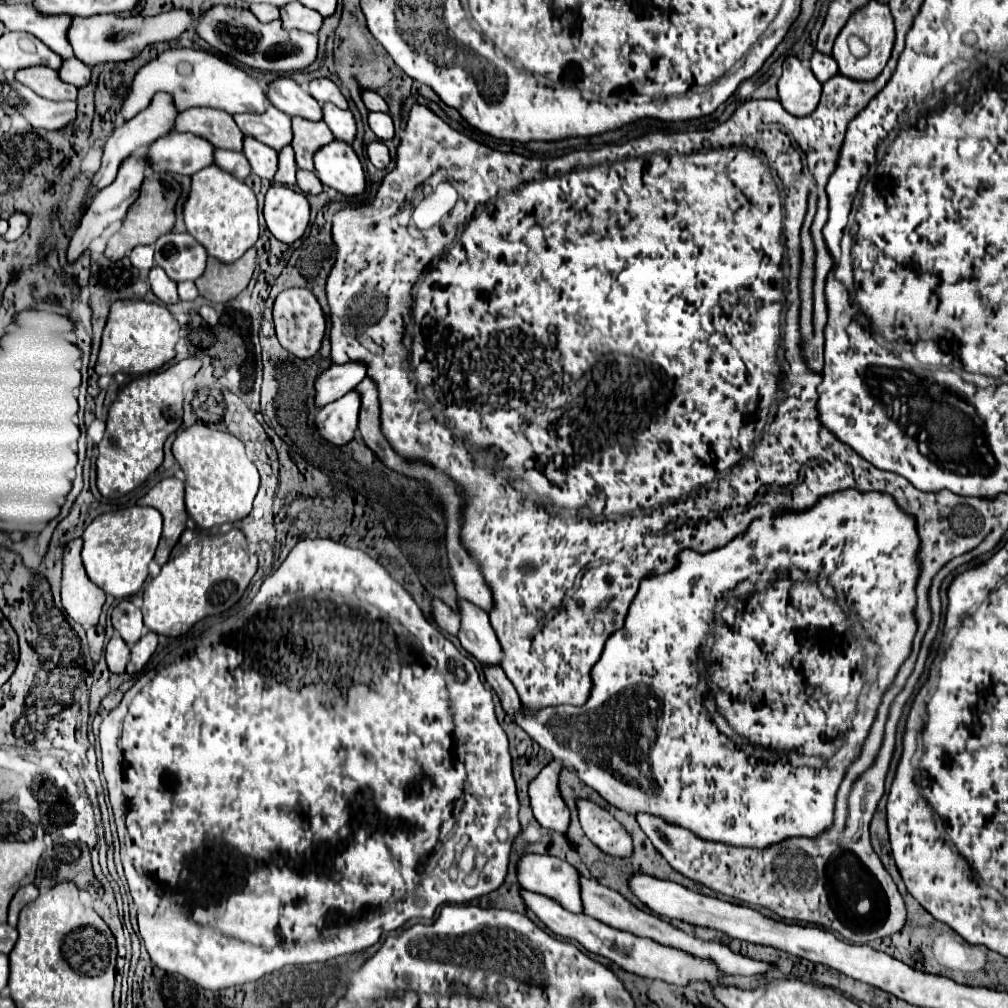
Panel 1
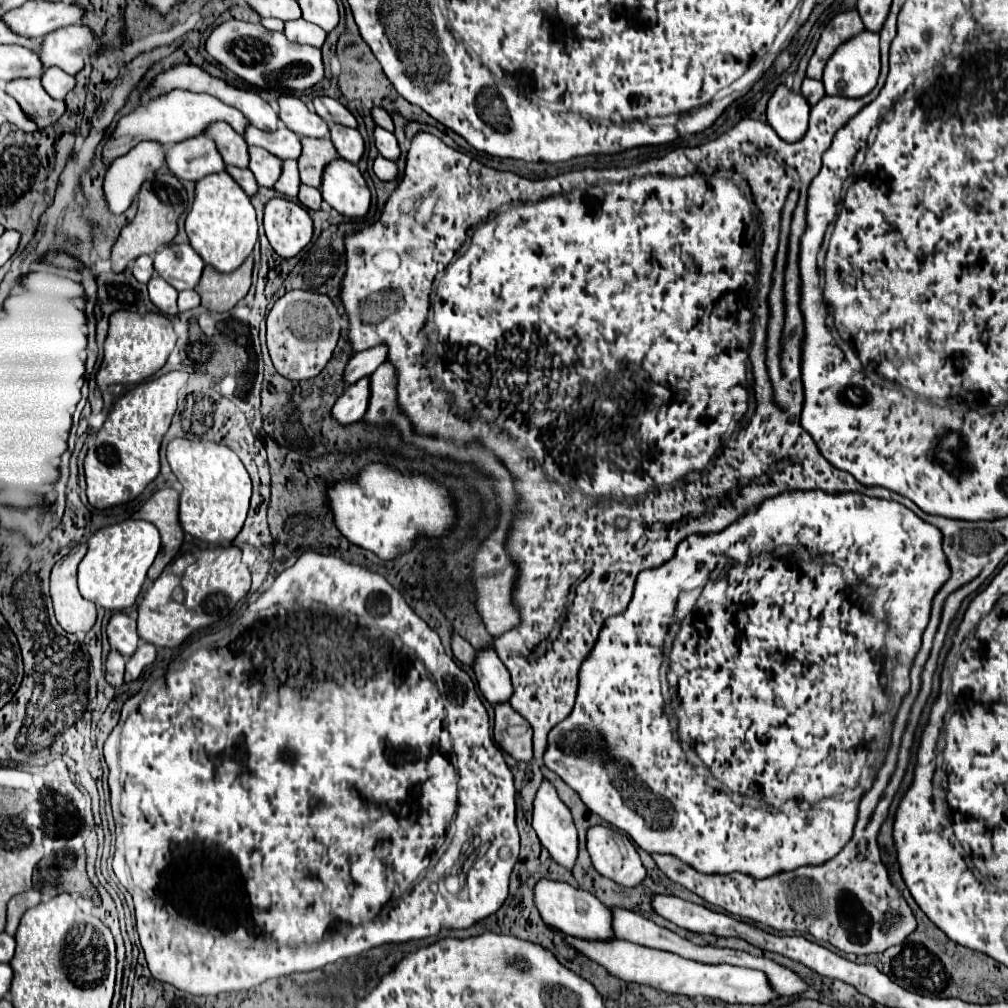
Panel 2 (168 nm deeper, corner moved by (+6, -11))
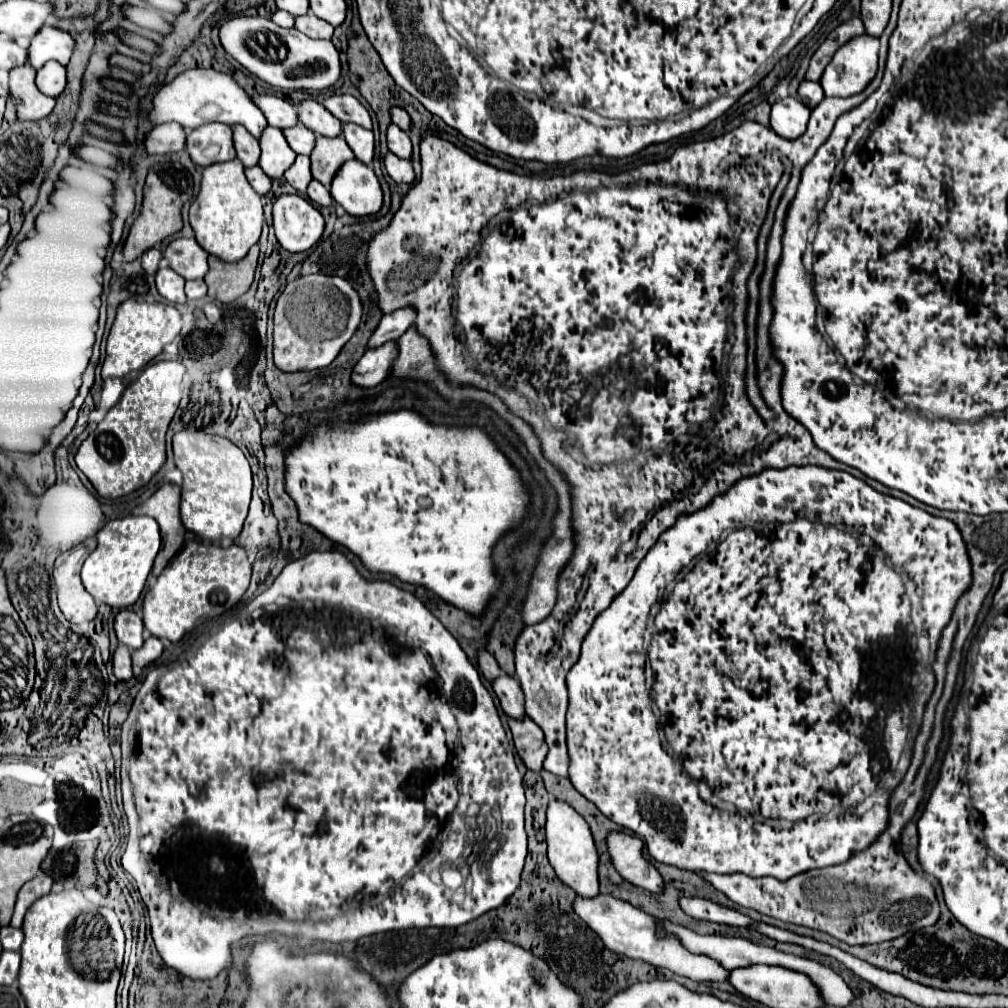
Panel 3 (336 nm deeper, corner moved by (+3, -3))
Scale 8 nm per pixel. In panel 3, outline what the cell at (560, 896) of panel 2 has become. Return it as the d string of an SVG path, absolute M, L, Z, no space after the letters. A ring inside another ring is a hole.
M598 895L592 899L576 897L574 911L588 923L590 929L594 929L600 935L604 945L614 953L622 953L632 959L642 959L656 967L666 967L666 969L674 971L676 975L688 977L698 983L728 981L728 977L730 977L730 971L724 969L718 961L710 959L708 955L694 955L694 953L686 951L686 947L682 947L678 937L668 935L668 933L664 937L658 937L658 919L654 915L646 915L642 909L638 909L622 899L614 899L610 895Z

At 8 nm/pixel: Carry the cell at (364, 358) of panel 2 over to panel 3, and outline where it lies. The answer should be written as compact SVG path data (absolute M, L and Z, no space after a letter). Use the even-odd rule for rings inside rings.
M406 305L390 315L384 315L378 329L374 331L374 335L368 341L368 347L378 347L390 339L400 339L400 335L414 323L416 319L416 311L414 307Z

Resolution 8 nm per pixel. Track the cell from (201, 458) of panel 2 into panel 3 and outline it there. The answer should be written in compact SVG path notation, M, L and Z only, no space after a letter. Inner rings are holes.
M180 431L172 439L174 463L182 471L182 523L202 539L236 539L248 515L252 471L244 453L228 439L200 431Z

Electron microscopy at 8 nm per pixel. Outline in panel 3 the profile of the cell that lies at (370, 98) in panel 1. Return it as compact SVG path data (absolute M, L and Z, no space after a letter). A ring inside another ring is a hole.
M394 107L392 109L392 123L396 123L402 131L410 131L410 115L404 111L404 109L400 109L400 107Z

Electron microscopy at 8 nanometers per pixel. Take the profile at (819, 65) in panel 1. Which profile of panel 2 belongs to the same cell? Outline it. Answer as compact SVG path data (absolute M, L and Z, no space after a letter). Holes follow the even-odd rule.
M805 77L803 87L801 87L801 93L803 93L803 97L809 101L809 105L815 105L815 103L825 95L823 81L817 81L817 79L811 79L811 77Z

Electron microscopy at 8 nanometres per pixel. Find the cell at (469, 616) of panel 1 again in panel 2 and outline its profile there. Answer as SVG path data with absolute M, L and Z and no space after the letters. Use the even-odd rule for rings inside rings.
M477 651L475 663L471 665L477 677L477 685L489 703L509 701L511 697L511 679L507 667L501 663L497 653L491 651Z

